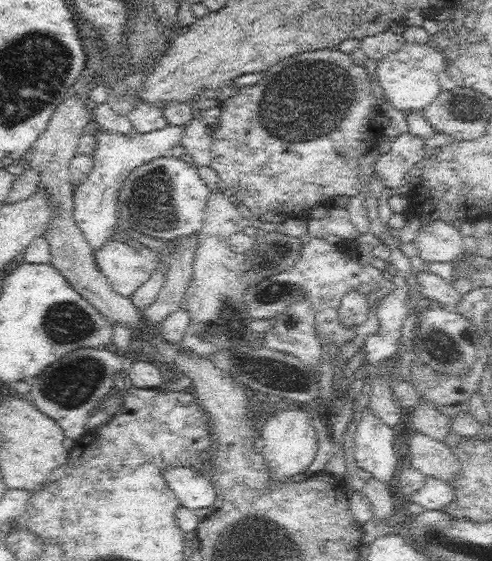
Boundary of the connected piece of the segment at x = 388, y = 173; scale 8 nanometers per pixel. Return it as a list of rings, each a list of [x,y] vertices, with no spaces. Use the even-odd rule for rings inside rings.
[[[409,132],[392,139],[390,151],[378,157],[373,177],[377,176],[384,187],[389,187],[393,193],[404,190],[405,174],[423,160],[424,141]]]

